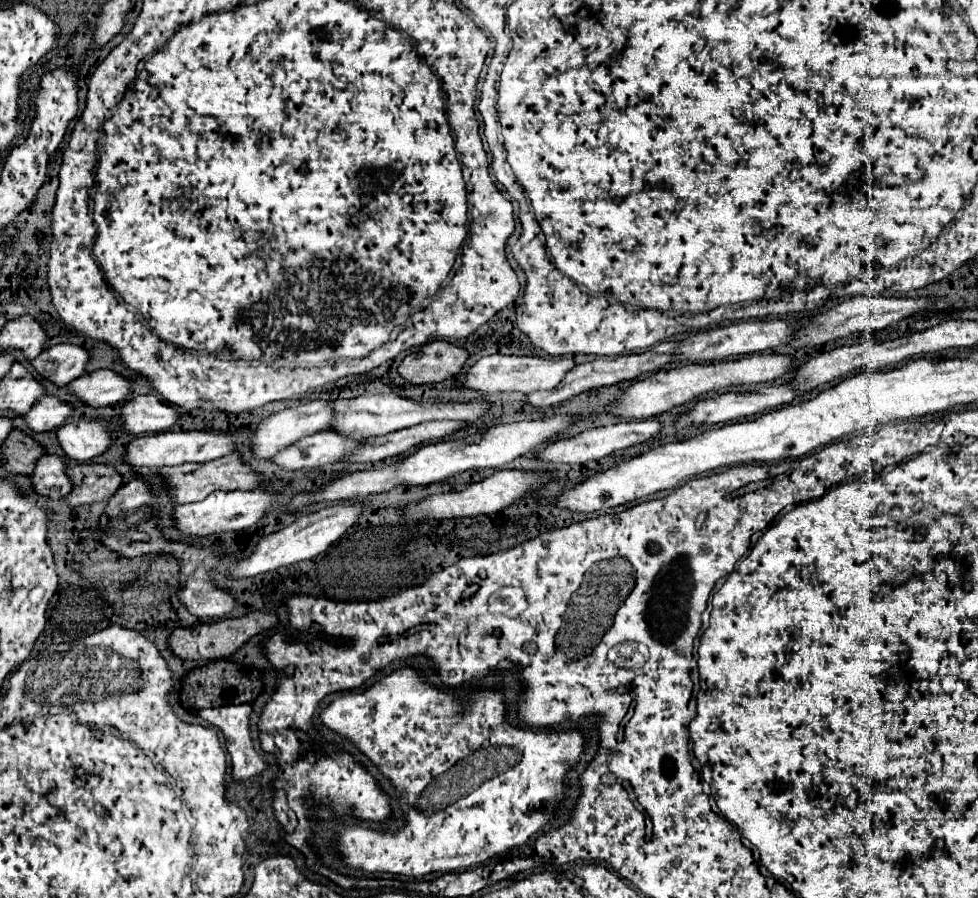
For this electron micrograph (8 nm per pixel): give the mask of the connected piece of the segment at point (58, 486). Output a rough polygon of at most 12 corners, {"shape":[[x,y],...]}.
{"shape":[[43,455],[31,475],[33,487],[63,499],[73,491],[67,463]]}

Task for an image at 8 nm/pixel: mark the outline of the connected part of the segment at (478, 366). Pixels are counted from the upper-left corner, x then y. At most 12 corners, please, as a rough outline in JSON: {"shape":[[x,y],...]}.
{"shape":[[487,355],[463,385],[485,393],[555,389],[571,359]]}

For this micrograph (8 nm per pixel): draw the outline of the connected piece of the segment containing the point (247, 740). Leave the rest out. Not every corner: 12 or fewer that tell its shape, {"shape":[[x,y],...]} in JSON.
{"shape":[[253,705],[199,711],[217,725],[231,755],[233,777],[267,769],[251,739]]}

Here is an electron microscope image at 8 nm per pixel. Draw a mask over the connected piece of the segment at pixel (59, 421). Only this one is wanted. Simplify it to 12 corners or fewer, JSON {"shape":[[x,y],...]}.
{"shape":[[45,395],[25,419],[33,431],[51,431],[73,415],[71,403]]}

